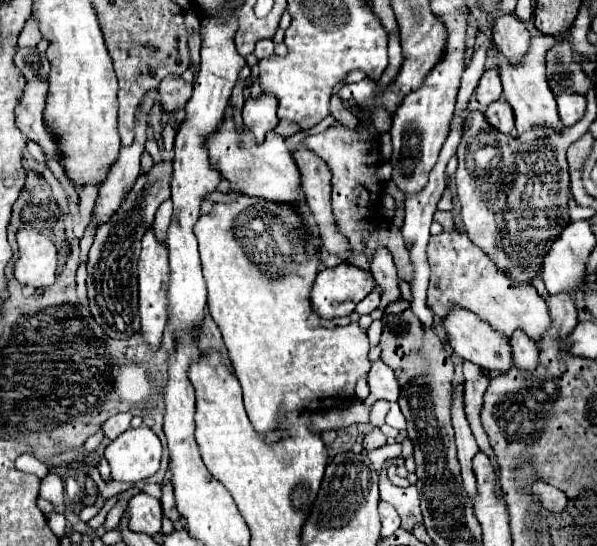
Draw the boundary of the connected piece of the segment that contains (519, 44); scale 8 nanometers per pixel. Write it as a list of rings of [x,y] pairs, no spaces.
[[[501,16],[495,22],[493,42],[501,54],[511,62],[519,64],[529,48],[529,30],[517,16]]]

